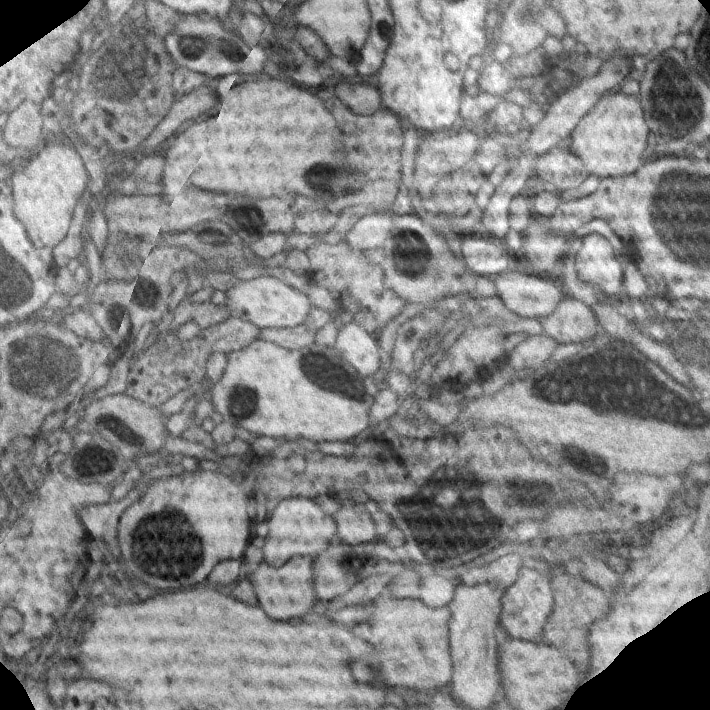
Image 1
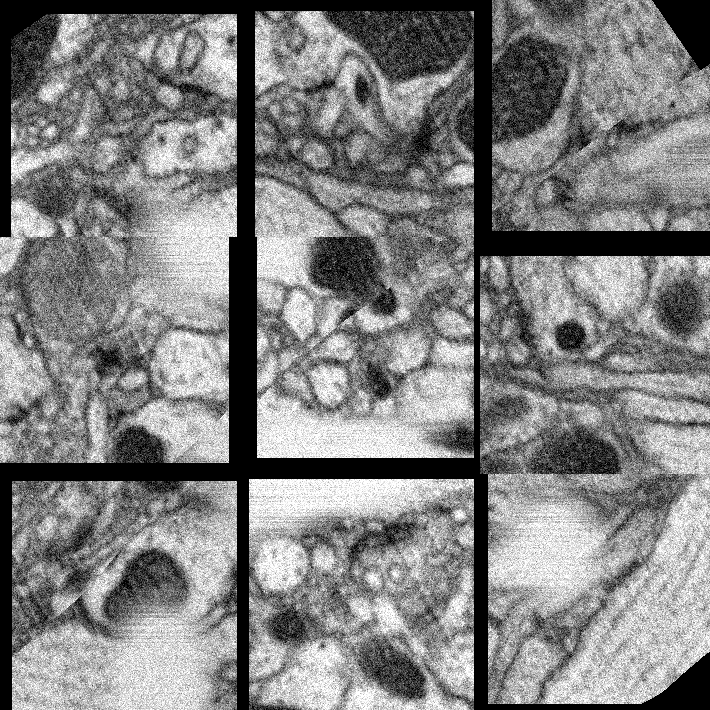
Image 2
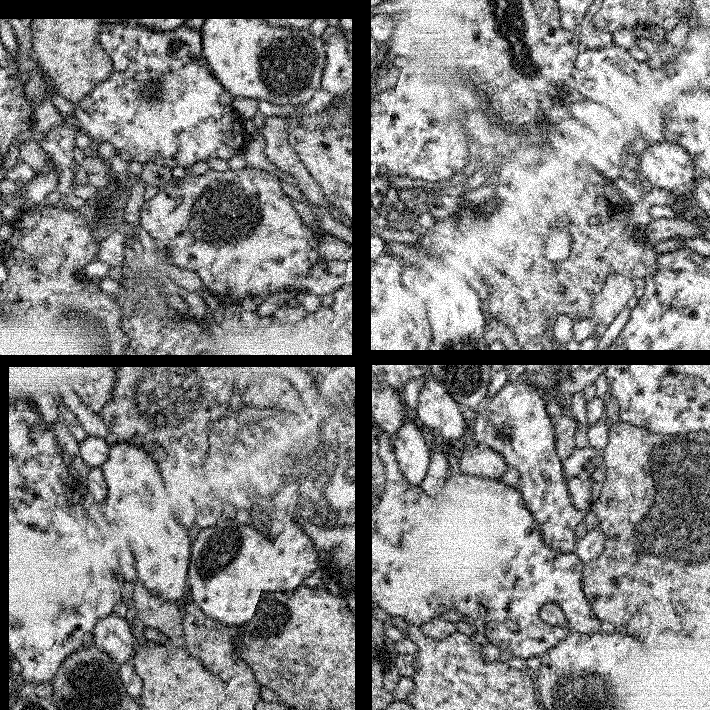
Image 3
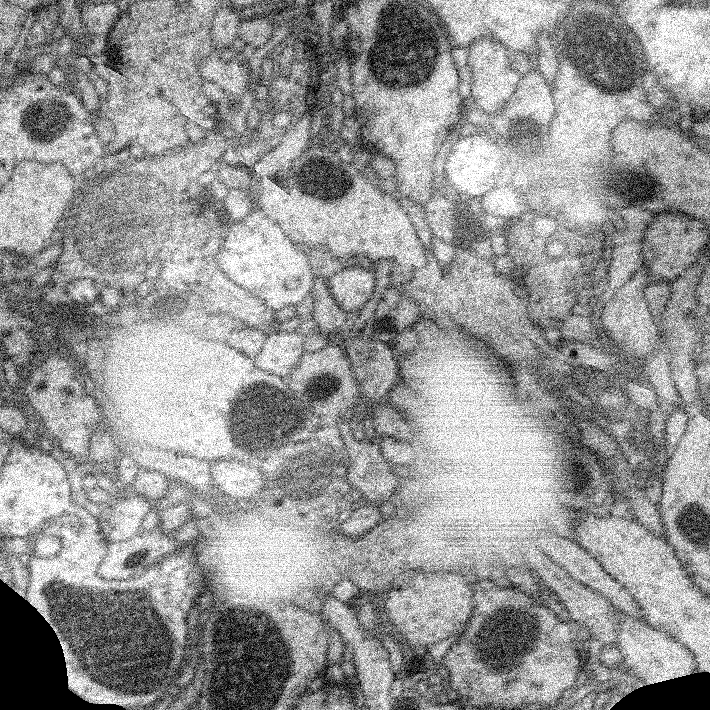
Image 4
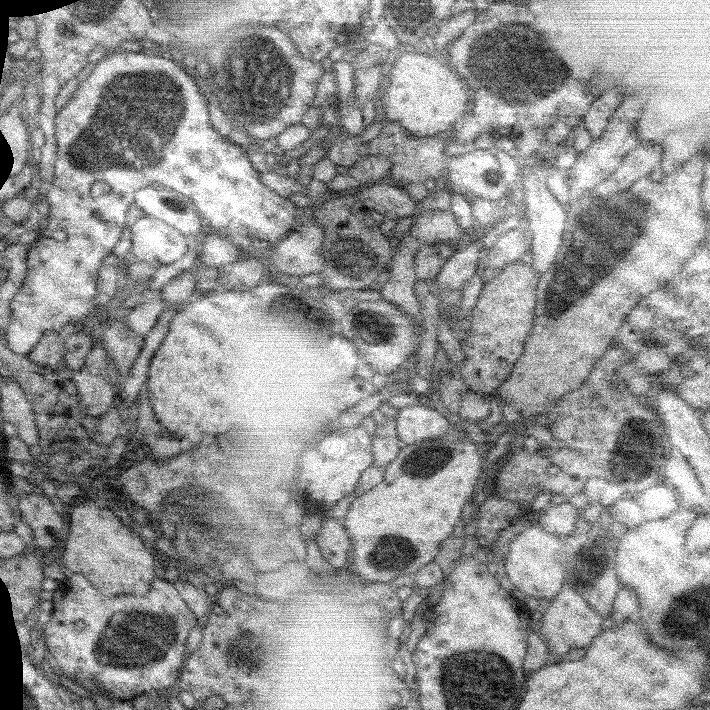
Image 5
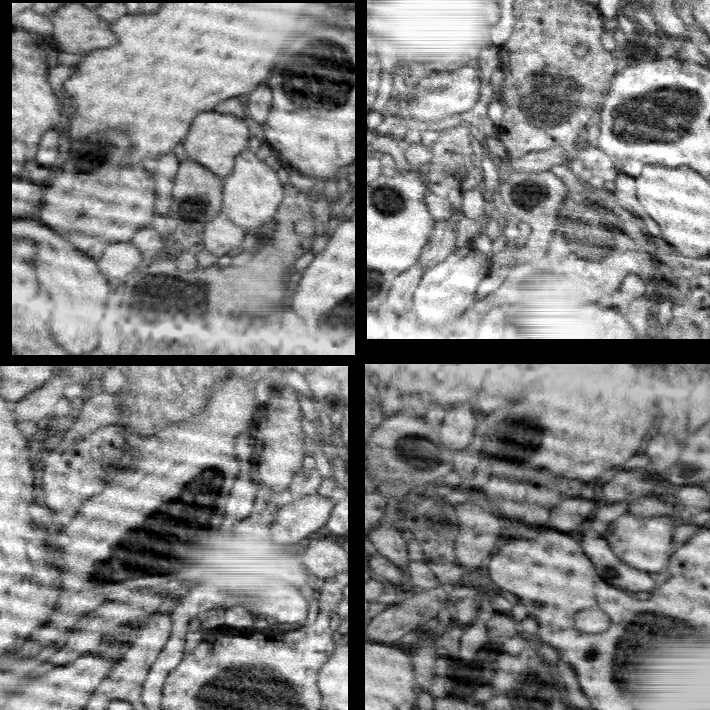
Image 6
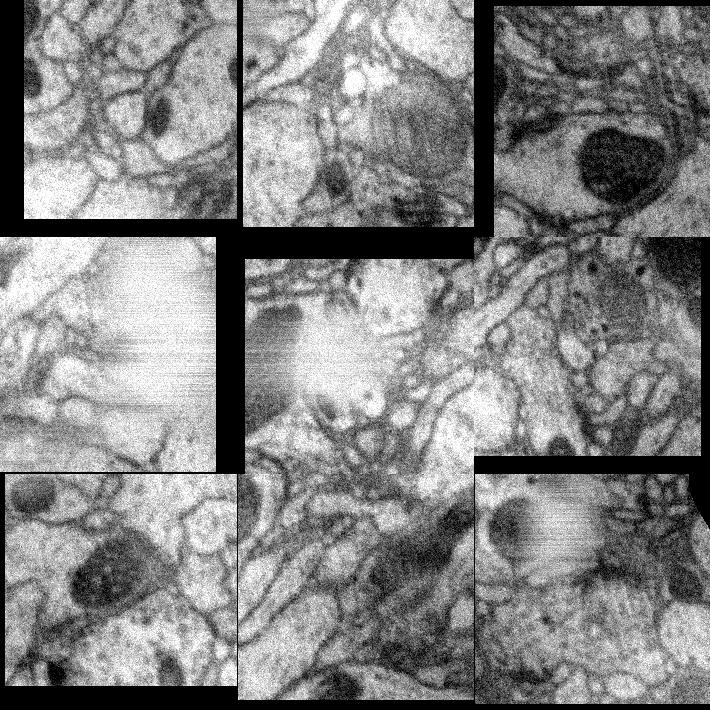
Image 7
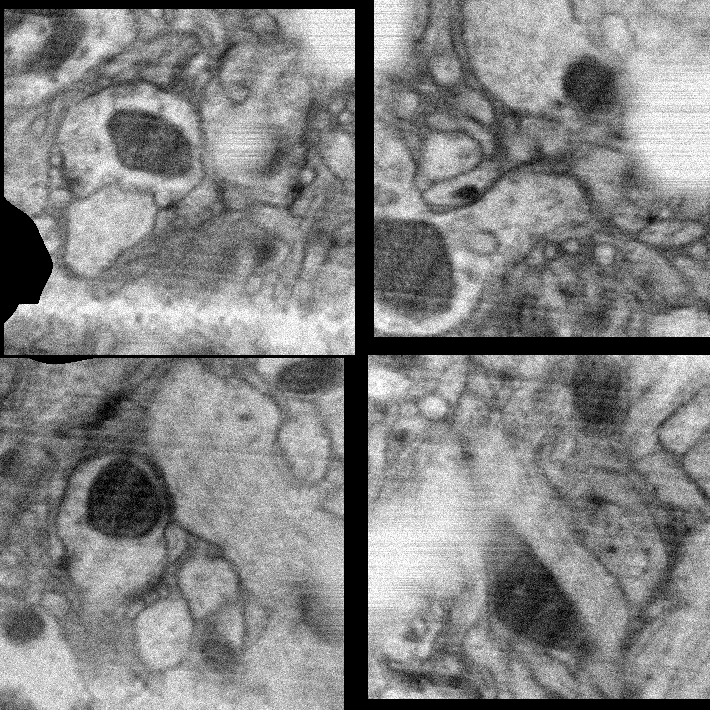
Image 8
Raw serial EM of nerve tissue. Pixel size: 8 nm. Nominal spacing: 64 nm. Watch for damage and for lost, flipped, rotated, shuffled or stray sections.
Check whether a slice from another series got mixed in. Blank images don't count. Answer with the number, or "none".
3

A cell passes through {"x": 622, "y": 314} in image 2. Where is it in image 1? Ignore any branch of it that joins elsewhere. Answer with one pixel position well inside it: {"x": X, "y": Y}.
{"x": 609, "y": 140}

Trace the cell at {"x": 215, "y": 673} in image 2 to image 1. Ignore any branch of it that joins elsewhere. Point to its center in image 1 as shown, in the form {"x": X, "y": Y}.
{"x": 282, "y": 591}

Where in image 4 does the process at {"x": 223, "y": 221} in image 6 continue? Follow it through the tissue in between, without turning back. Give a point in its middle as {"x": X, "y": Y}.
{"x": 503, "y": 200}

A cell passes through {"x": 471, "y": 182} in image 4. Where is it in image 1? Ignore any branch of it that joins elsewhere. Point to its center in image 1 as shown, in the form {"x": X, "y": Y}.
{"x": 298, "y": 524}

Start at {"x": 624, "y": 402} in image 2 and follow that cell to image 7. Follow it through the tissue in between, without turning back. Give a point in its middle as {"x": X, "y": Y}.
{"x": 288, "y": 584}

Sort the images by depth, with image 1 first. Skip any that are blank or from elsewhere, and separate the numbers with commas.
1, 6, 8, 5, 7, 4, 2

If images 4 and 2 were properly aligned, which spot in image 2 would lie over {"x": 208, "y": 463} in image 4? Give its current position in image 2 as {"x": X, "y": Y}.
{"x": 337, "y": 213}

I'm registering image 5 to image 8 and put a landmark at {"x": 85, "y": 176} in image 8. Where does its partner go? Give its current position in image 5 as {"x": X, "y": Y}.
{"x": 78, "y": 596}

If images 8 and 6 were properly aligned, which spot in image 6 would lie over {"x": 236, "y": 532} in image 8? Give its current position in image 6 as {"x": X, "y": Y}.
{"x": 202, "y": 83}

